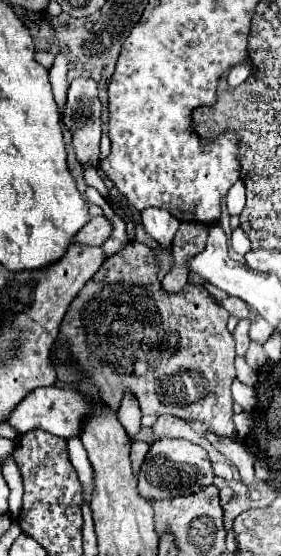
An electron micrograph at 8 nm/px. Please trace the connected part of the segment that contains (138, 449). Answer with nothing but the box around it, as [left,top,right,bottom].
[131,440,149,474]

